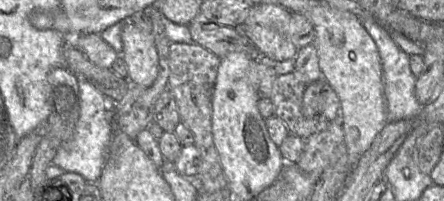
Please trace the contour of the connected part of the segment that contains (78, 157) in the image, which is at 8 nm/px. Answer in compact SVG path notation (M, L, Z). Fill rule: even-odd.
M76 76L80 94L80 112L73 137L60 145L52 164L65 172L81 175L88 183L96 183L101 176L109 144L115 127L113 121L113 105L105 96L91 85L84 77Z

